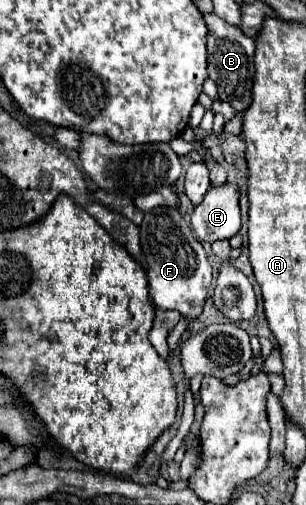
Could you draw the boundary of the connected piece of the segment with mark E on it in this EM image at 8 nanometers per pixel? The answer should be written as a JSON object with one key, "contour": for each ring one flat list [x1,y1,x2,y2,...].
{"contour":[[225,183,223,187,209,189,205,199,195,207,191,225,199,241,231,239,241,227,239,191]]}

